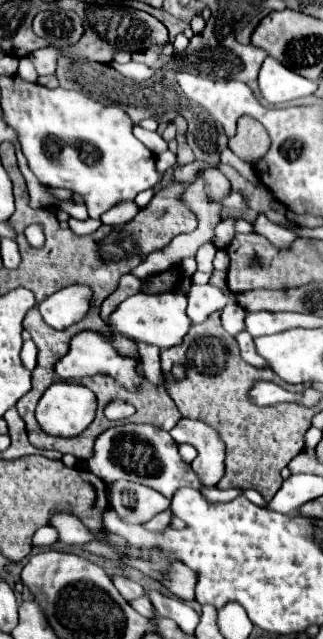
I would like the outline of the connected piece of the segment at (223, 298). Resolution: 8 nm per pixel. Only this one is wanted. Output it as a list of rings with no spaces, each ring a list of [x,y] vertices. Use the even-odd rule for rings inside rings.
[[[192,285],[194,289],[188,293],[188,309],[186,315],[190,317],[192,325],[204,323],[210,313],[224,309],[226,303],[236,303],[236,295],[228,289],[218,289],[212,285]]]

